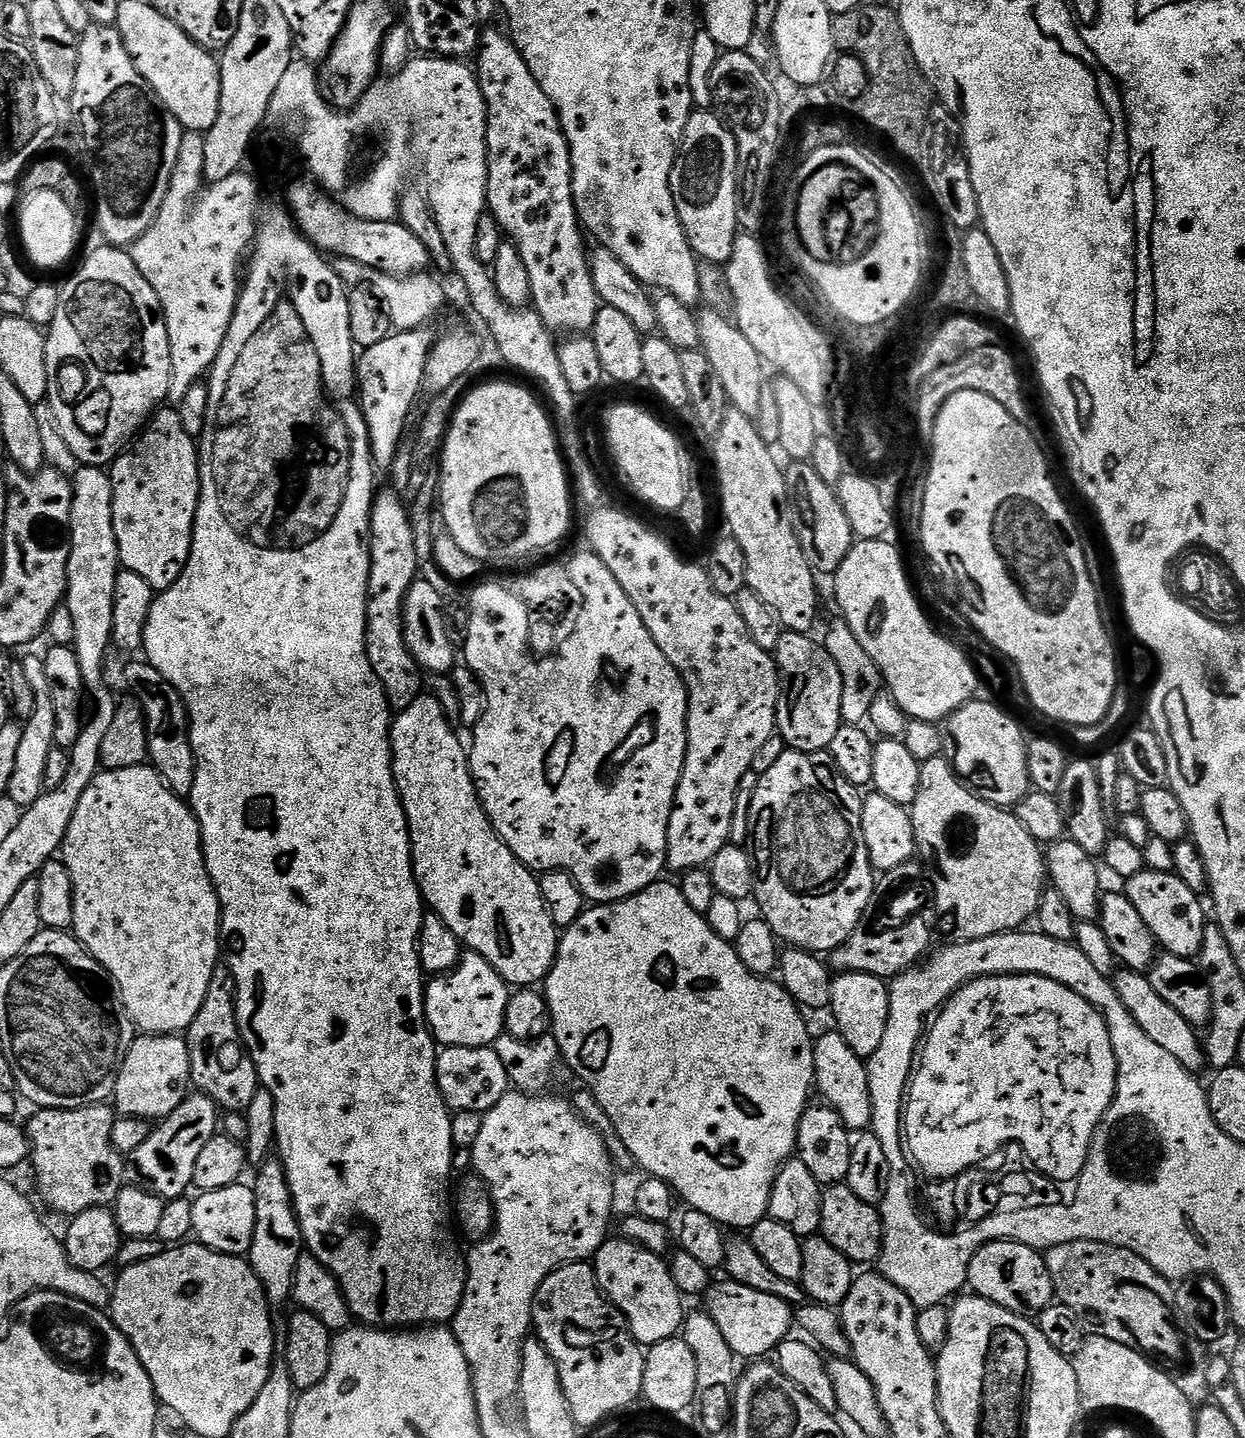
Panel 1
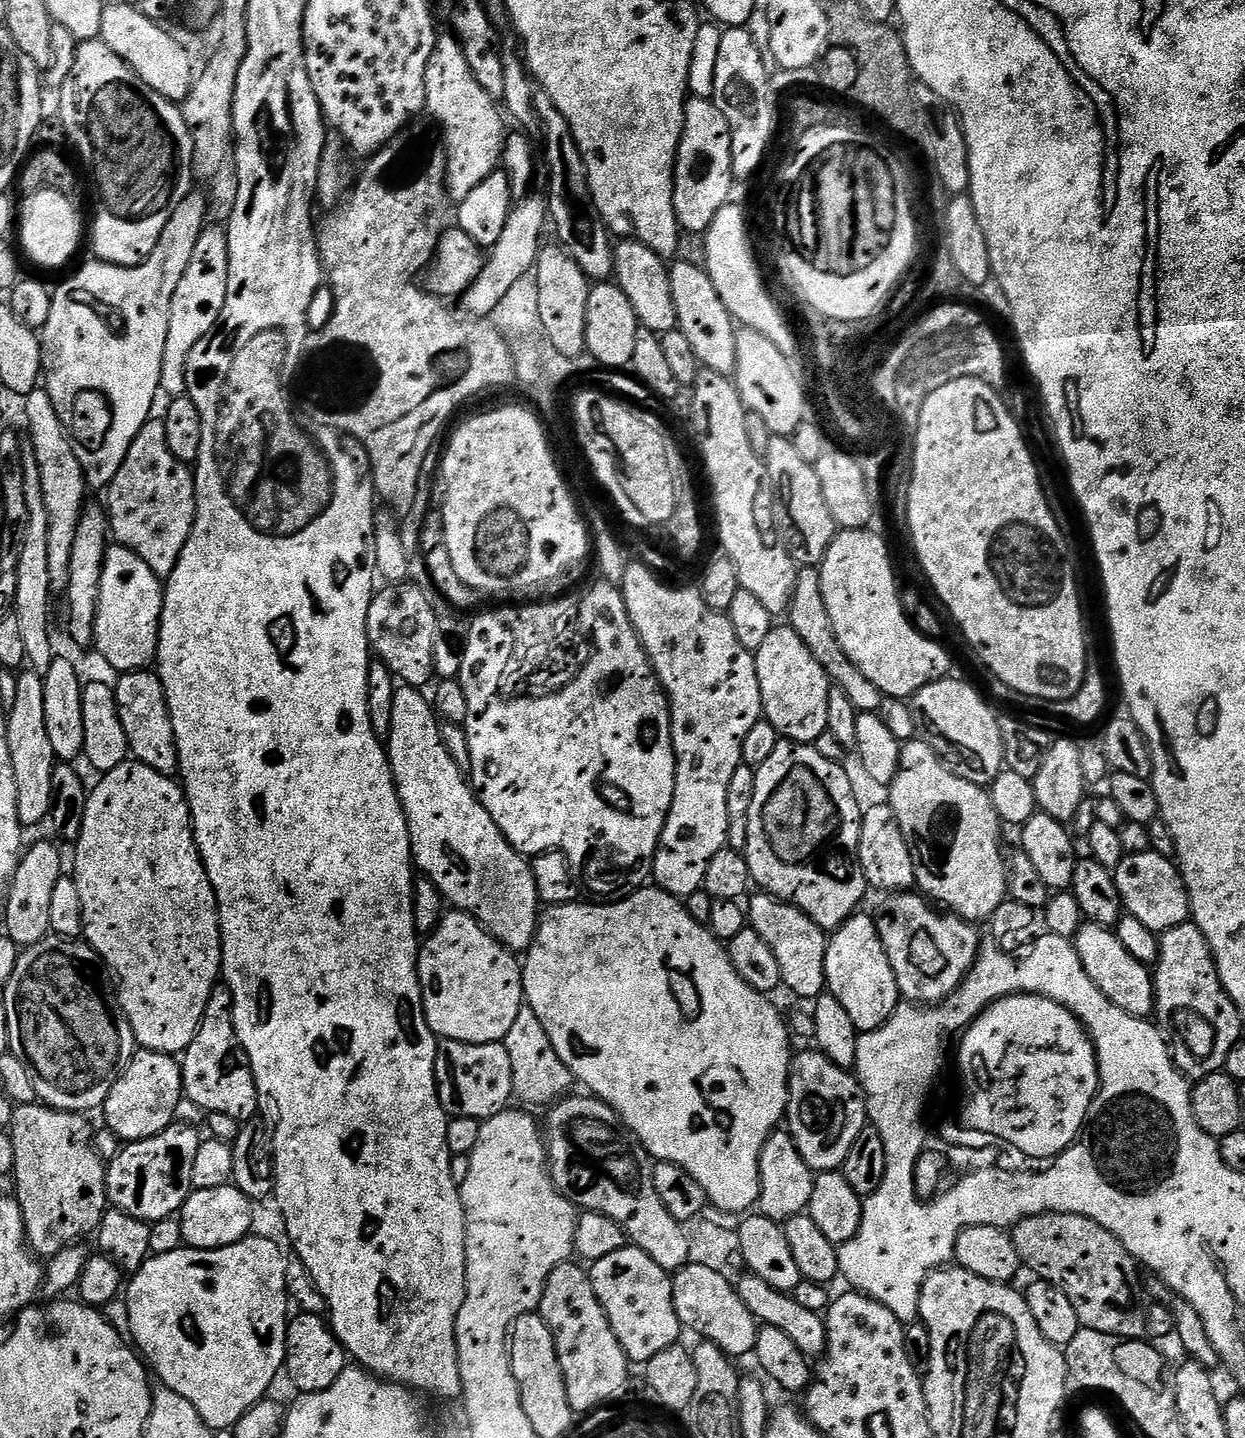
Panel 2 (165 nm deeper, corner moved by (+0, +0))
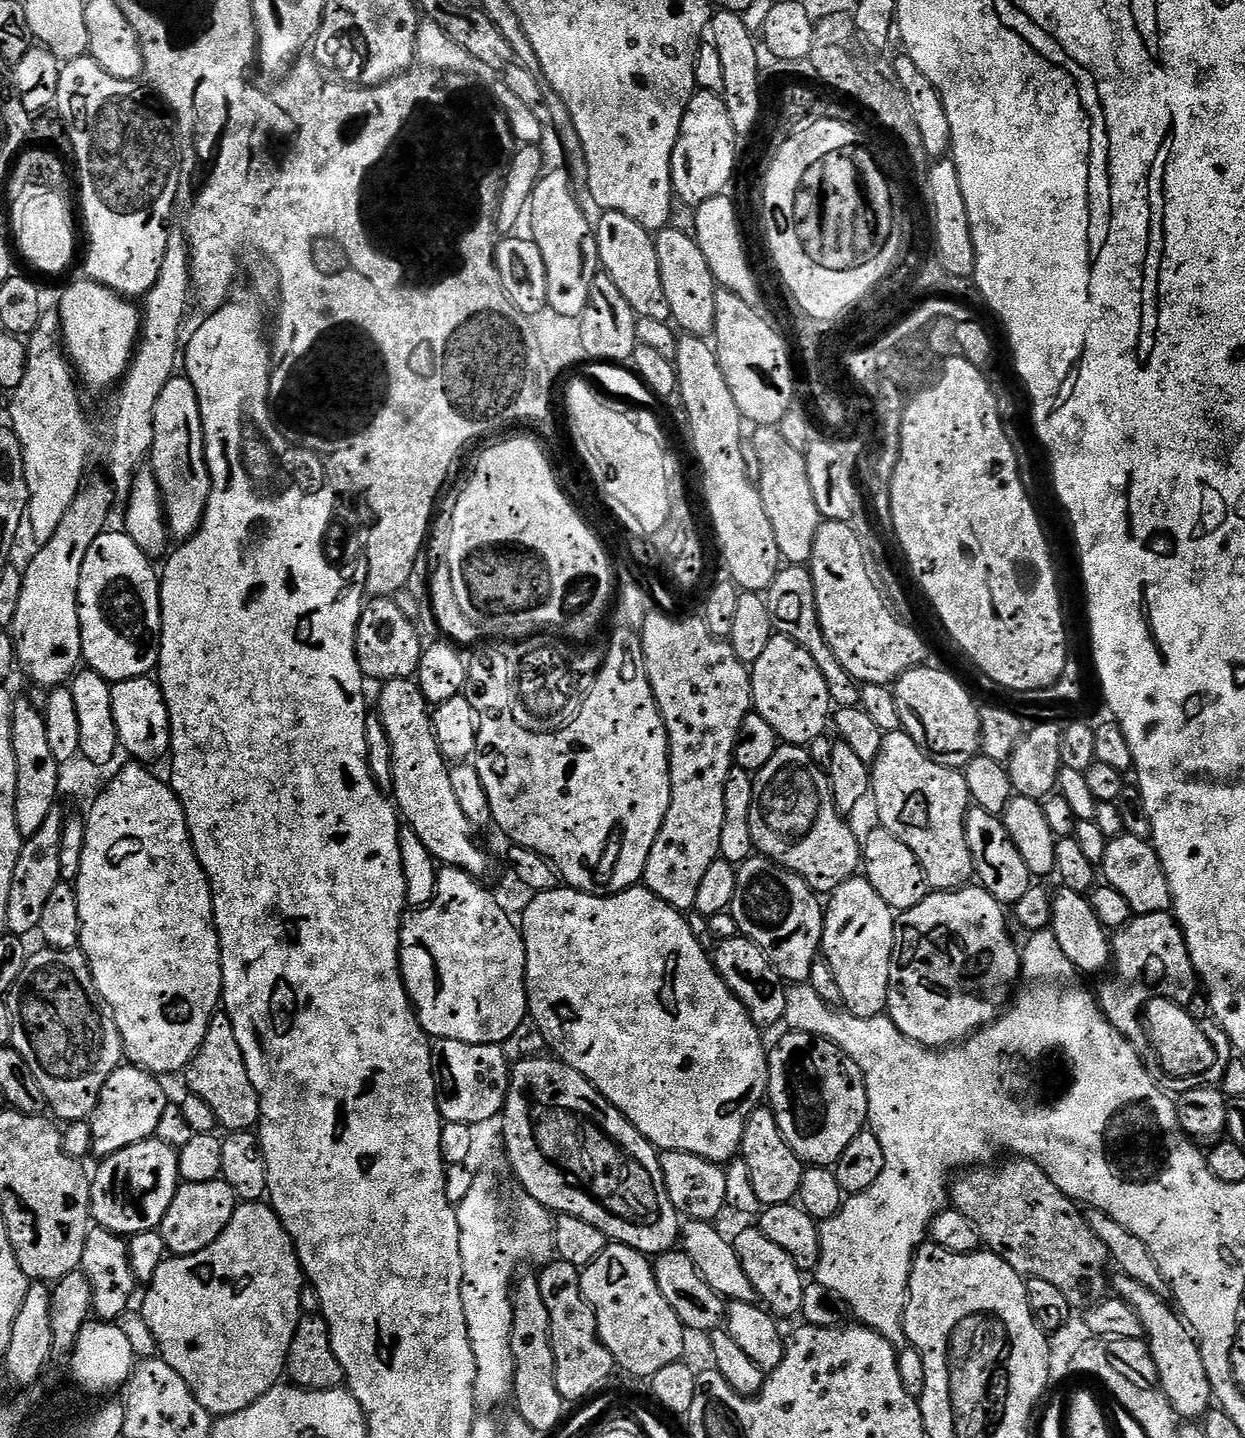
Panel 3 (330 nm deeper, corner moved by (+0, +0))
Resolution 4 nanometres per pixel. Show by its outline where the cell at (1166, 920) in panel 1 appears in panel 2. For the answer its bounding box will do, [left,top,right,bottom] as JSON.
[1114,850,1192,934]

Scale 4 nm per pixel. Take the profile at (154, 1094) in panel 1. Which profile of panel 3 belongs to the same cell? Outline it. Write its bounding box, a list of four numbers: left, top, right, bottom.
[92,1066,168,1158]

